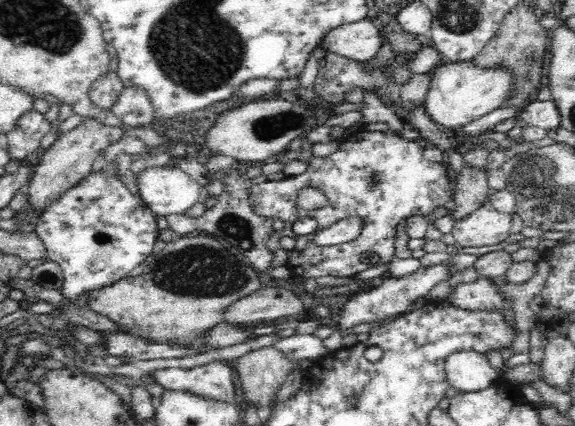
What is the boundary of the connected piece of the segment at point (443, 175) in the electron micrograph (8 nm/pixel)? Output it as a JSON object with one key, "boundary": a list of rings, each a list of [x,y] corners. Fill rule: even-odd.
{"boundary":[[[360,129],[352,135],[348,135],[341,143],[340,148],[326,157],[313,157],[302,173],[291,173],[278,181],[266,180],[249,186],[249,205],[253,213],[268,220],[283,220],[283,233],[296,240],[296,247],[289,251],[286,266],[293,275],[299,278],[306,277],[354,277],[360,271],[390,263],[396,253],[396,227],[400,221],[414,215],[428,216],[439,207],[453,199],[453,174],[449,166],[429,161],[424,157],[420,143],[409,141],[399,137],[391,130],[381,133],[380,131],[366,131]],[[314,187],[322,190],[328,199],[328,205],[321,209],[304,210],[296,206],[296,197],[300,189]],[[358,216],[364,221],[364,226],[356,239],[332,246],[318,246],[313,239],[316,233],[296,237],[292,231],[292,223],[302,217],[313,217],[317,221],[316,233],[330,227],[338,220]]]}

